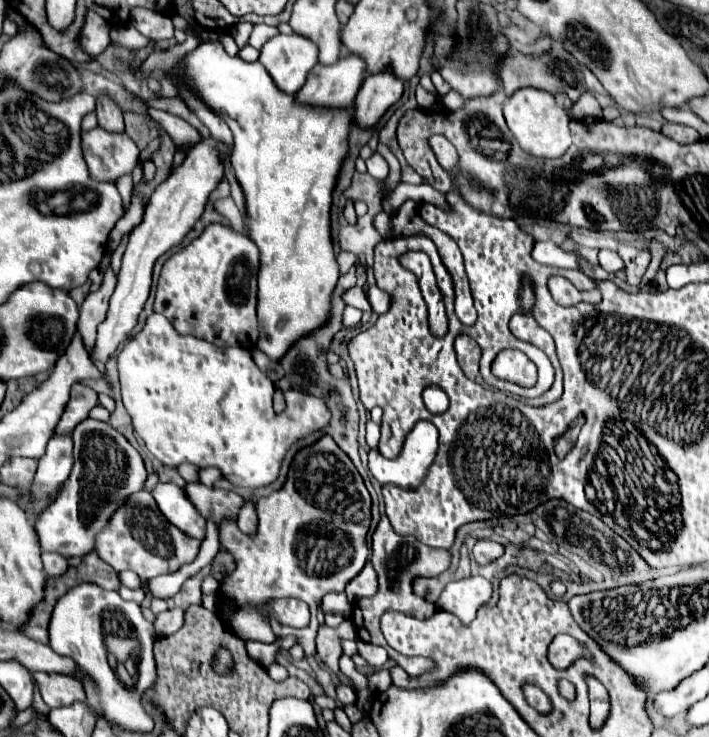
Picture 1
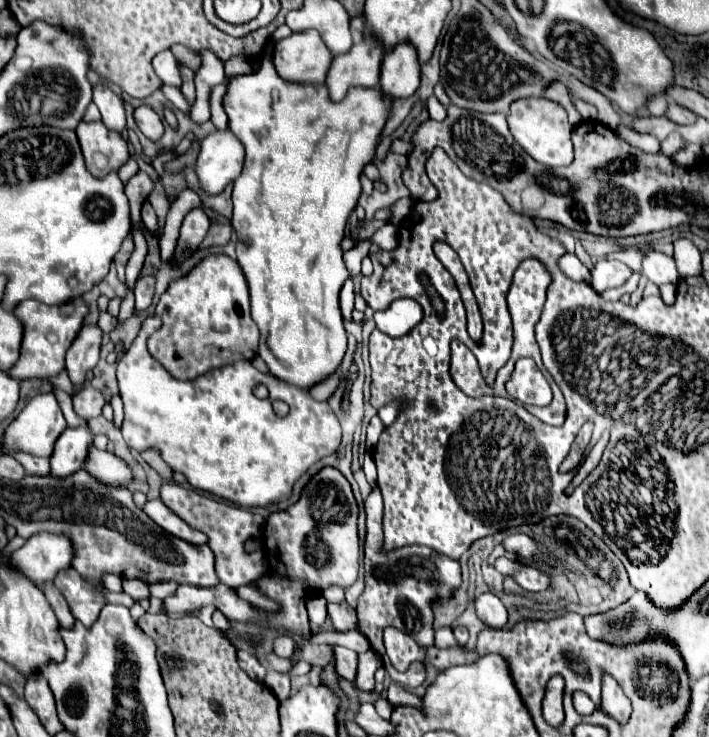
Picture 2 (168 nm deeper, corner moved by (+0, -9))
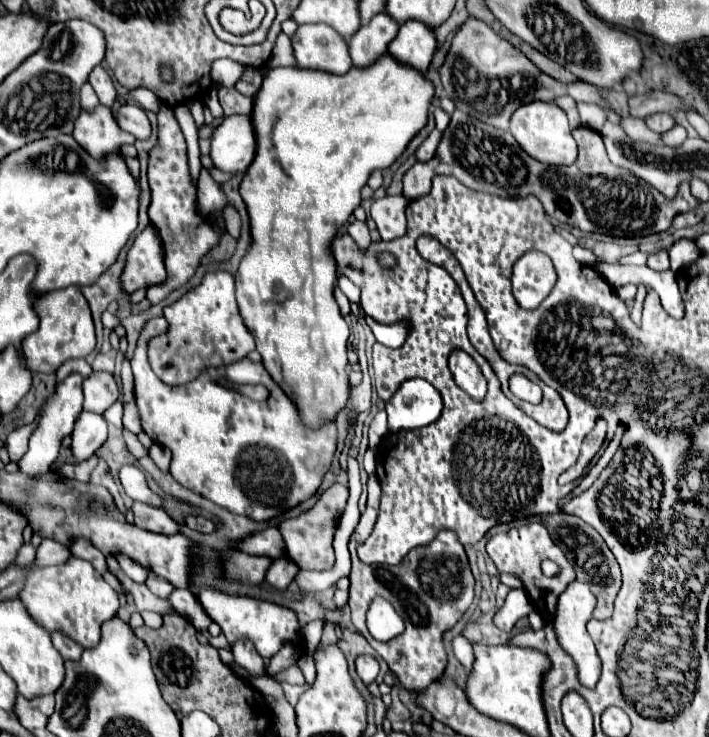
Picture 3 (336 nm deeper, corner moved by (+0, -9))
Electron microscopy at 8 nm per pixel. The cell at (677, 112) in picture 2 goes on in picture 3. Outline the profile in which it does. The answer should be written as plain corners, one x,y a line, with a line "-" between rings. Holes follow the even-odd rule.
669,113
649,115
649,119
645,119
645,123
647,123
647,127
649,127
651,131
655,131
655,133
665,133
665,131
669,131
669,129
675,125
675,121
673,121
673,117
671,117

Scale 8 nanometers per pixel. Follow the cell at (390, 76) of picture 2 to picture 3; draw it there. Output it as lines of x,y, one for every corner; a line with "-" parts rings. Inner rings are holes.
405,21
397,33
397,37
389,45
389,53
411,67
427,71
433,55
437,51
437,37
431,27
421,21

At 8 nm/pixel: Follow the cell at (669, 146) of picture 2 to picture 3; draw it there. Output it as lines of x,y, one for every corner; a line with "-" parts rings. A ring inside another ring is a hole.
675,125
673,129
669,129
667,133
661,135
661,141
665,145
669,145
669,147
679,147
685,139
687,139
687,131
683,127
679,127
679,125

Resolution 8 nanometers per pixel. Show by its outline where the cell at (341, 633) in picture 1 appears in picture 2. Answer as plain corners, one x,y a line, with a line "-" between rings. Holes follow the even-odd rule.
333,645
333,663
335,663
335,671
343,679
355,681
355,673
357,673
357,653
355,651

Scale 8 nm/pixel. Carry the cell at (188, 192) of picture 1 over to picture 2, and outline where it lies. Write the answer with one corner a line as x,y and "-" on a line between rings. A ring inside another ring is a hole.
213,131
201,141
201,151
195,163
199,189
215,197
241,173
245,151
237,137
225,131

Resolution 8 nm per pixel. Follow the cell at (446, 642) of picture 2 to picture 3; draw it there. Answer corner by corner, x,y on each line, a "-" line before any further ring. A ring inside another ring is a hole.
455,637
453,639
453,651
455,651
455,657
461,661
461,665
463,665
463,669
469,673
469,671
473,671
473,661
475,661
475,655
473,655
473,649
471,649
471,645
467,643
467,639
465,637

